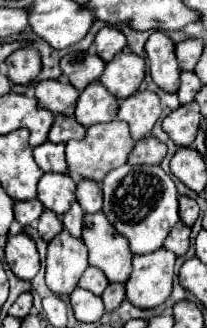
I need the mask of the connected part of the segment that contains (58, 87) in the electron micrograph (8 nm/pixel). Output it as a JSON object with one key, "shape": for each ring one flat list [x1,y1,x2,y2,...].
{"shape":[[43,80,43,82,35,84,35,98,37,98,39,106,49,108,53,114,73,116,79,92,67,82]]}

